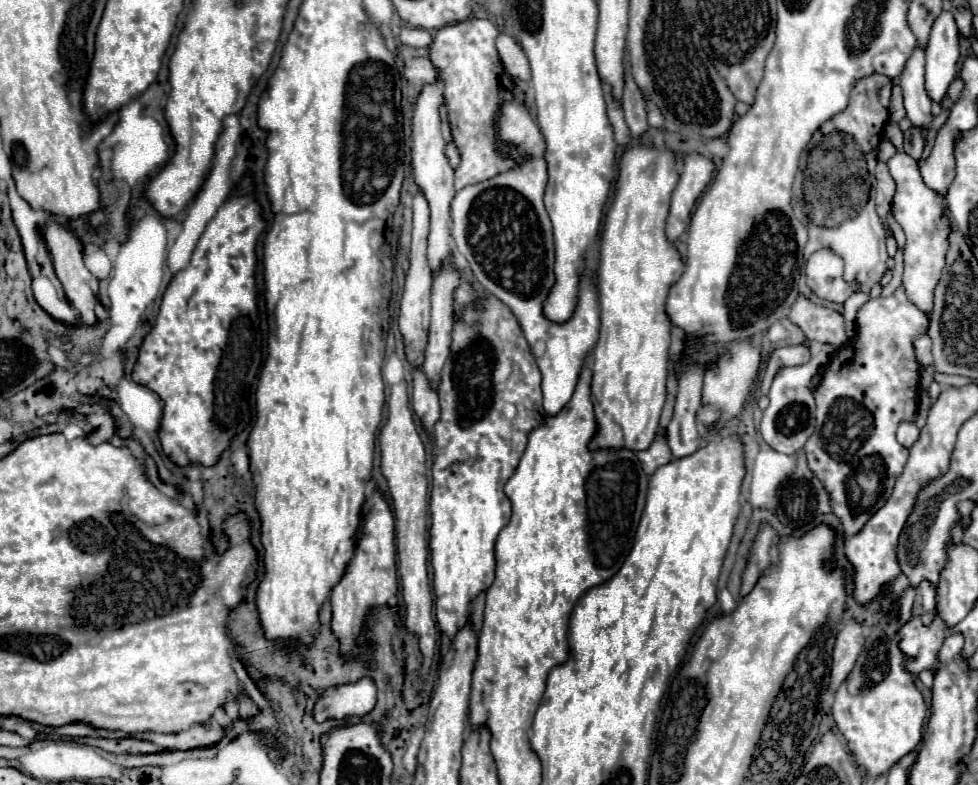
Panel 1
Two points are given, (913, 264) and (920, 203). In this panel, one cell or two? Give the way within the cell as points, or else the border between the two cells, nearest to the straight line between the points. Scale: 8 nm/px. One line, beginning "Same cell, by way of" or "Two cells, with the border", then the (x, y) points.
Same cell, by way of (912, 224)

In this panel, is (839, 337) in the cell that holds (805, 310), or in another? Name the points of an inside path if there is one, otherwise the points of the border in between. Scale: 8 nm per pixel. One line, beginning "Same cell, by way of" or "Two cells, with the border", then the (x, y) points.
Same cell, by way of (826, 321)

